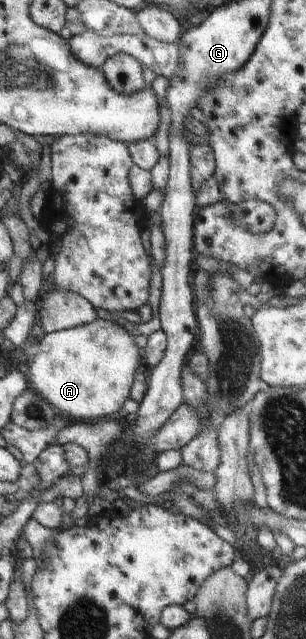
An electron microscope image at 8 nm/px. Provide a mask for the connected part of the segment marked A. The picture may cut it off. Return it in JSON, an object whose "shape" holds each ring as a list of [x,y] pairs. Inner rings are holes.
{"shape":[[[98,317],[96,322],[86,326],[39,334],[41,341],[38,347],[26,353],[28,365],[24,372],[29,388],[38,392],[40,398],[44,398],[60,415],[72,422],[106,420],[123,408],[134,382],[134,372],[143,367],[142,350],[124,327]]]}

